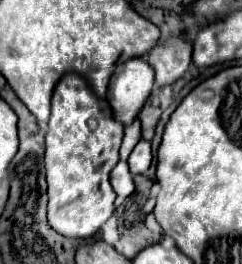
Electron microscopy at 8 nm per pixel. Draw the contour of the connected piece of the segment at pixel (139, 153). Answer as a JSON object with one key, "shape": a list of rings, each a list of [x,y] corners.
{"shape":[[[139,140],[139,144],[133,148],[131,156],[129,156],[129,168],[131,168],[131,174],[145,174],[149,168],[151,168],[151,142],[149,140]]]}

